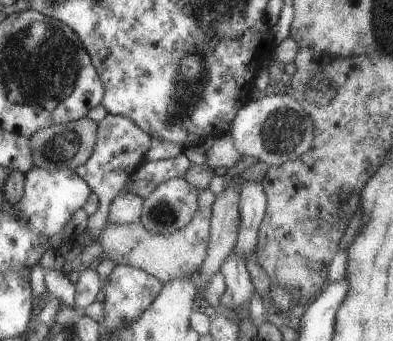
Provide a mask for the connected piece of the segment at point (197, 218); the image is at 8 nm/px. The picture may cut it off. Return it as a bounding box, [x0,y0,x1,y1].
[92,188,215,283]

